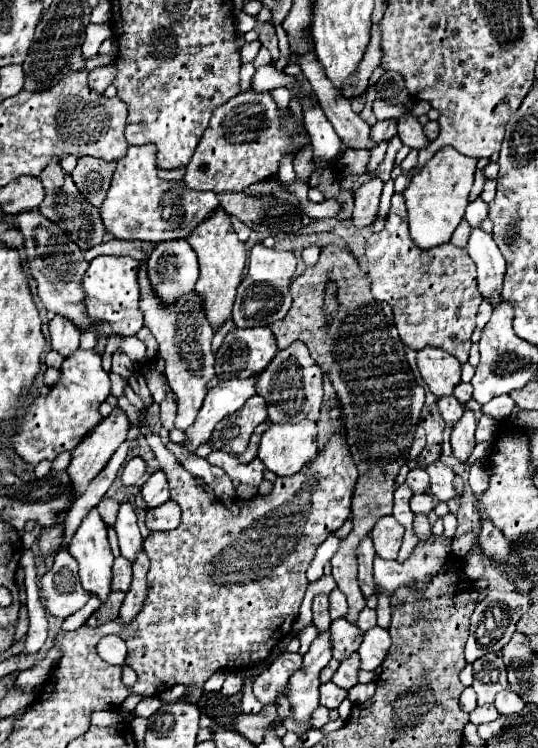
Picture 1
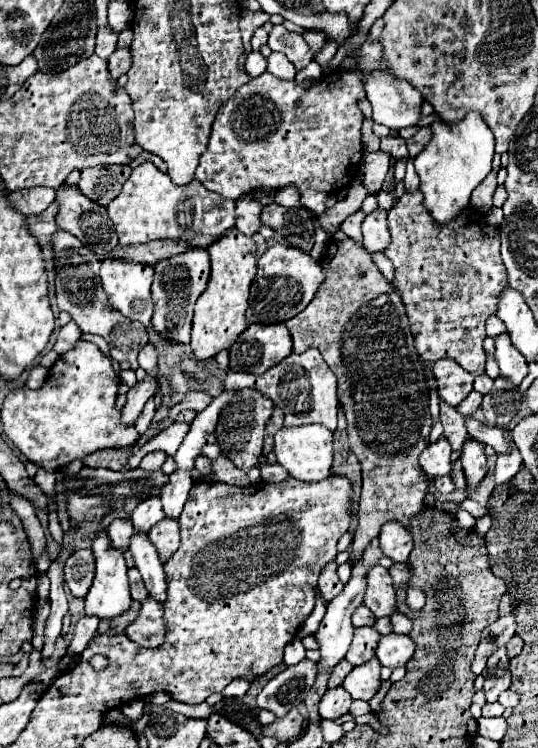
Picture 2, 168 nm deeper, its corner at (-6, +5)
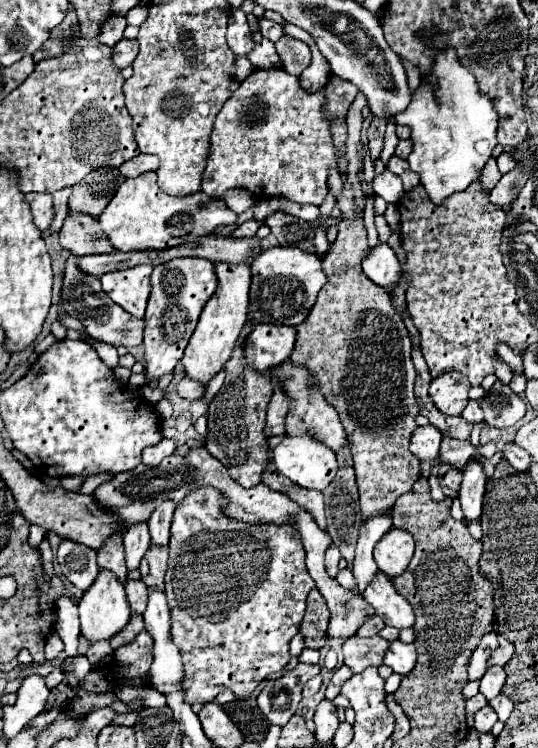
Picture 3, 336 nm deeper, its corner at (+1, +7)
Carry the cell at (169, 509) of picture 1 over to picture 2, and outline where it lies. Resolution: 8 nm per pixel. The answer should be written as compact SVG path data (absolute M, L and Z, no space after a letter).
M171 519L159 521L151 529L149 539L151 539L151 543L155 545L155 549L159 553L159 559L163 563L169 561L171 555L179 549L179 525L177 525L177 521L171 521Z

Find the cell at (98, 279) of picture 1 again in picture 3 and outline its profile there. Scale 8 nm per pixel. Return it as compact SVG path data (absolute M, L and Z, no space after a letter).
M136 265L132 269L104 273L100 277L102 291L124 311L142 319L150 295L150 273L154 267Z

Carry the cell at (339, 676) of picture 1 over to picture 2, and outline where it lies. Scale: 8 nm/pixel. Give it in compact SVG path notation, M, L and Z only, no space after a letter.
M377 659L367 661L365 665L353 667L353 671L347 675L343 681L343 689L353 697L353 699L363 699L371 701L371 697L379 691L381 687L381 677L379 677L381 665Z

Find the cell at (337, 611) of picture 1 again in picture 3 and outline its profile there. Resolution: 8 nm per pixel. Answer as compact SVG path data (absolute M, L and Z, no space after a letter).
M372 615L358 627L358 635L360 637L372 637L380 631L380 627L384 627L384 621L378 615Z

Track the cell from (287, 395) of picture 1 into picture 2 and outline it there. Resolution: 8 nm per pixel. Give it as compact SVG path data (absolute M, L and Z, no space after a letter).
M309 349L301 355L293 353L279 365L267 369L265 375L245 375L239 371L229 371L223 381L223 391L239 391L243 387L253 387L269 397L275 407L285 411L285 427L299 427L307 423L321 423L329 431L337 429L337 385L335 375L323 361L317 349Z

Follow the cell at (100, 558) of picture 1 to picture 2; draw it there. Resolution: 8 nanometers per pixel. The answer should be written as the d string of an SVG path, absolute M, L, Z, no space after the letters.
M107 533L97 535L97 539L93 541L93 555L95 555L95 579L93 585L85 597L85 615L89 617L99 617L99 619L113 619L123 615L123 611L127 611L131 607L131 595L129 595L129 577L127 577L127 565L125 559L121 555L119 549L111 549L109 547L109 539Z

